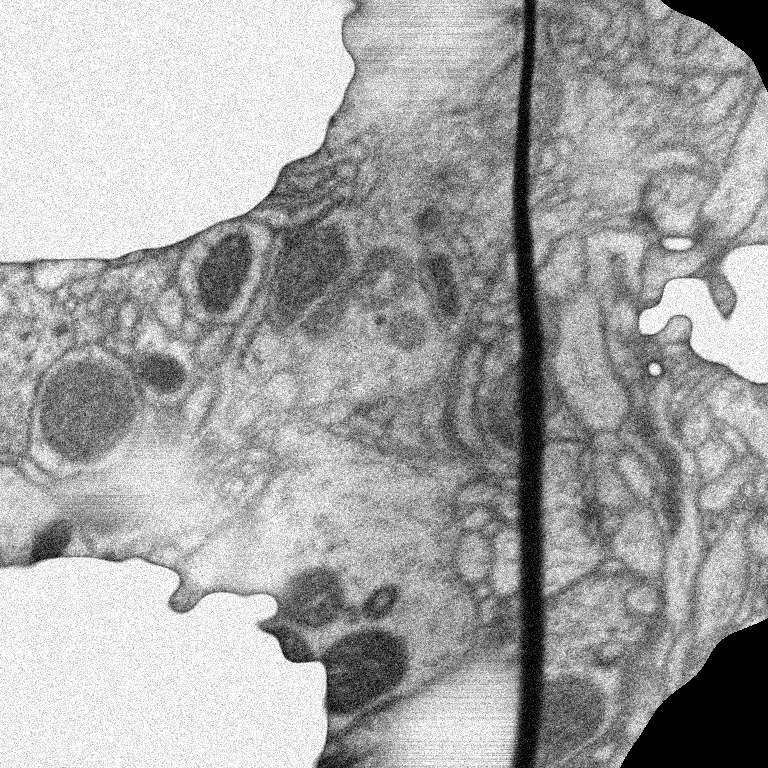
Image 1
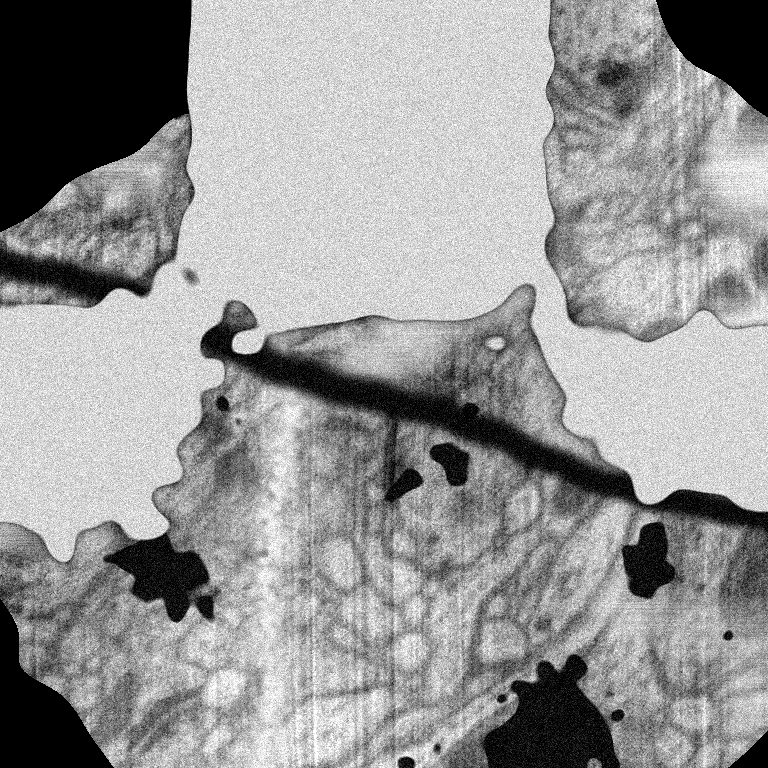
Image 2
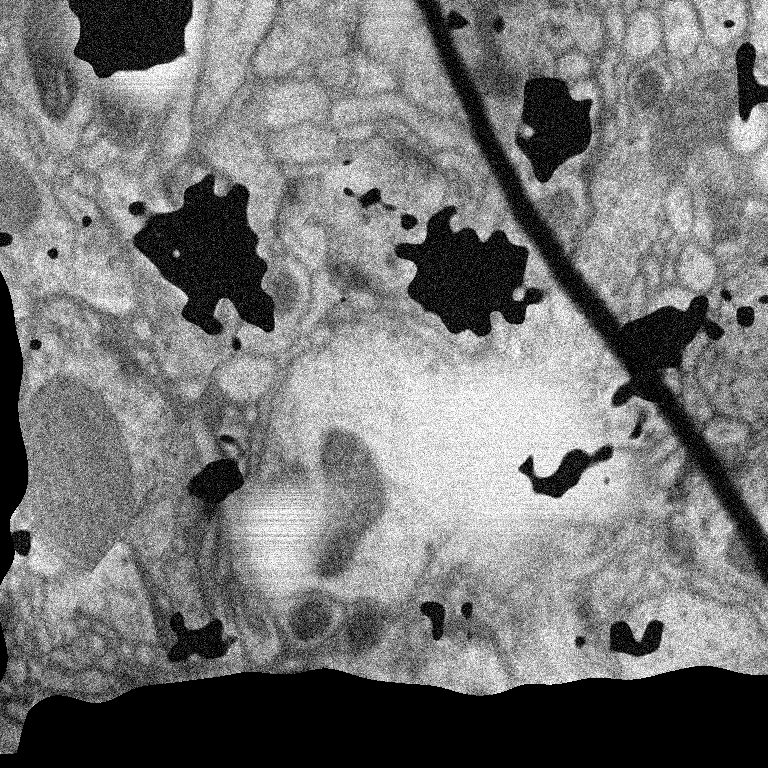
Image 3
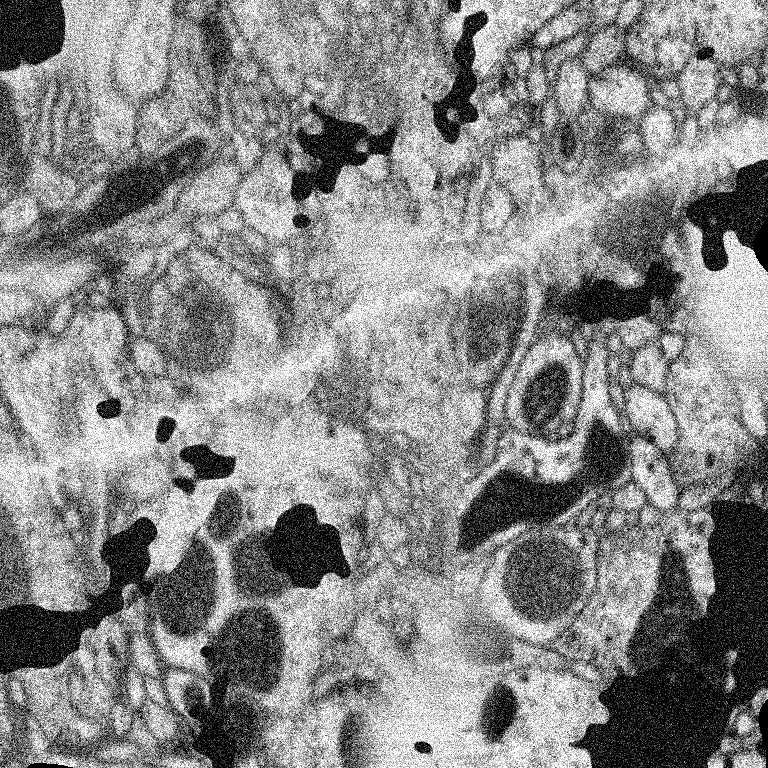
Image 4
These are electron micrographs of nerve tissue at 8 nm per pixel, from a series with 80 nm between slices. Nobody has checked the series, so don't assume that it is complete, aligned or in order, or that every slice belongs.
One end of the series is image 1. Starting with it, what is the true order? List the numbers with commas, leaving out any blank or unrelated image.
1, 4, 2, 3

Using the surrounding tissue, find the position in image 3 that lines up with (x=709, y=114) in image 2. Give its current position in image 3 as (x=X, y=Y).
(x=520, y=666)

